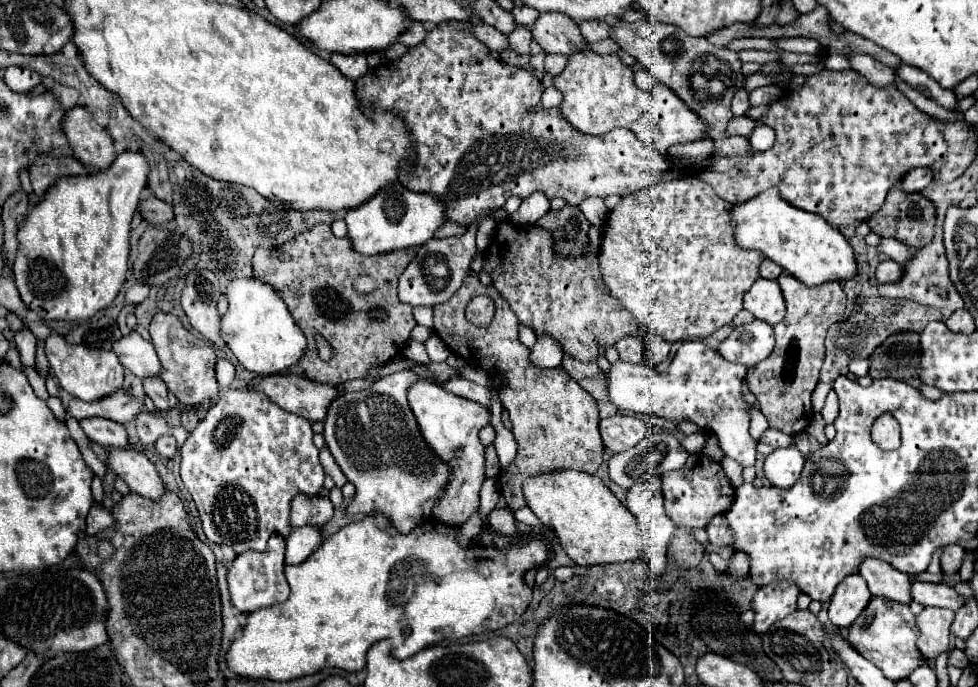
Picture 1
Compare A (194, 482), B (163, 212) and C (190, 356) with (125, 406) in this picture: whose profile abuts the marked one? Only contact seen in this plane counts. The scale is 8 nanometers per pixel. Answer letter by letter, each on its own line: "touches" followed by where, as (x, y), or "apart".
A: apart
B: apart
C: apart

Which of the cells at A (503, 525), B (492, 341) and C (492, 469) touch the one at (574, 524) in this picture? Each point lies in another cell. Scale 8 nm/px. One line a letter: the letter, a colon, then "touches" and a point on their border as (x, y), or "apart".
A: apart
B: touches (547, 473)
C: apart

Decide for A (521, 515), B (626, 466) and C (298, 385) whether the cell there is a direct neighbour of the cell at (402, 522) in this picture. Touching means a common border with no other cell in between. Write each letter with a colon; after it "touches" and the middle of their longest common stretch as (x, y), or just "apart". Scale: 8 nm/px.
A: apart
B: apart
C: touches (328, 406)

